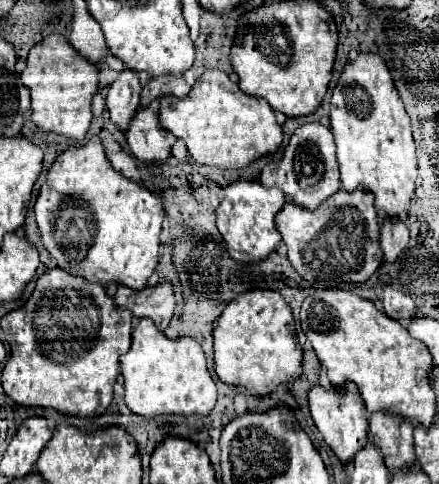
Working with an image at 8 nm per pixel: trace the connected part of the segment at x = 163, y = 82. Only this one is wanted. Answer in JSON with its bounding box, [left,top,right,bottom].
[140,76,190,108]

